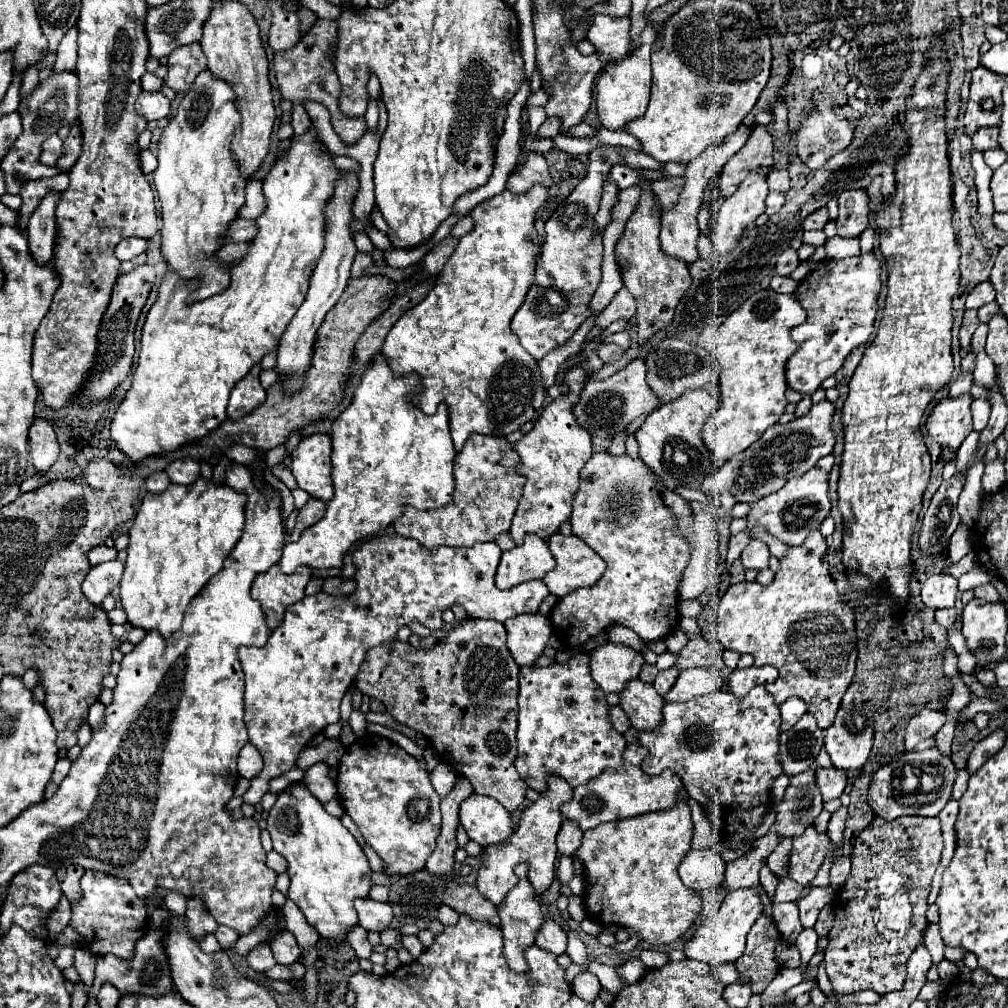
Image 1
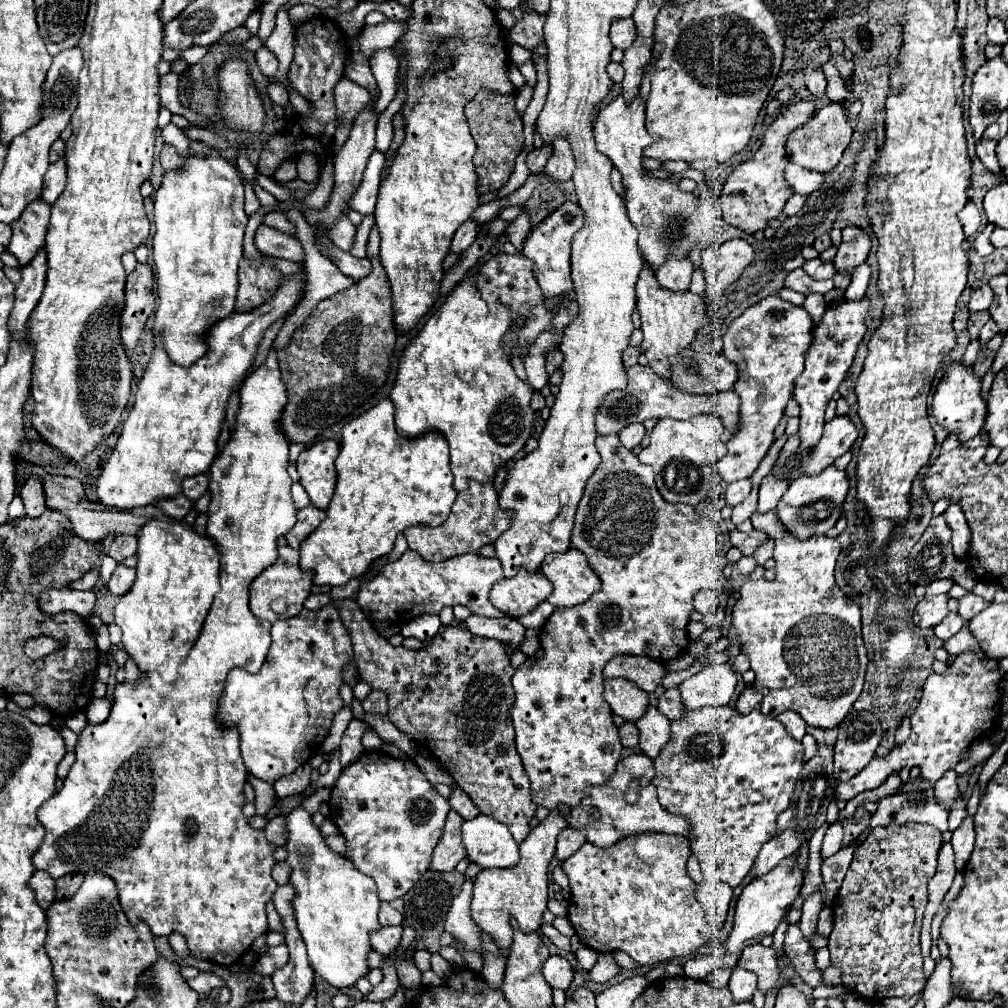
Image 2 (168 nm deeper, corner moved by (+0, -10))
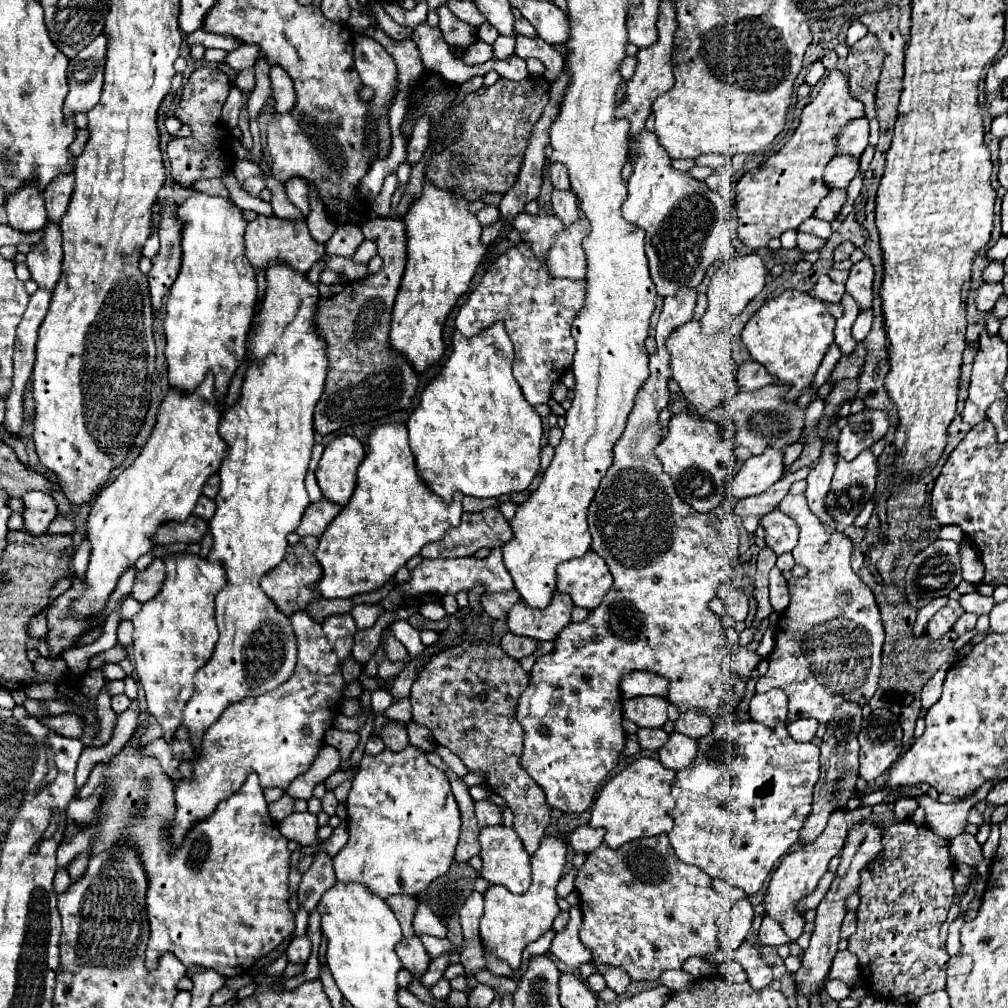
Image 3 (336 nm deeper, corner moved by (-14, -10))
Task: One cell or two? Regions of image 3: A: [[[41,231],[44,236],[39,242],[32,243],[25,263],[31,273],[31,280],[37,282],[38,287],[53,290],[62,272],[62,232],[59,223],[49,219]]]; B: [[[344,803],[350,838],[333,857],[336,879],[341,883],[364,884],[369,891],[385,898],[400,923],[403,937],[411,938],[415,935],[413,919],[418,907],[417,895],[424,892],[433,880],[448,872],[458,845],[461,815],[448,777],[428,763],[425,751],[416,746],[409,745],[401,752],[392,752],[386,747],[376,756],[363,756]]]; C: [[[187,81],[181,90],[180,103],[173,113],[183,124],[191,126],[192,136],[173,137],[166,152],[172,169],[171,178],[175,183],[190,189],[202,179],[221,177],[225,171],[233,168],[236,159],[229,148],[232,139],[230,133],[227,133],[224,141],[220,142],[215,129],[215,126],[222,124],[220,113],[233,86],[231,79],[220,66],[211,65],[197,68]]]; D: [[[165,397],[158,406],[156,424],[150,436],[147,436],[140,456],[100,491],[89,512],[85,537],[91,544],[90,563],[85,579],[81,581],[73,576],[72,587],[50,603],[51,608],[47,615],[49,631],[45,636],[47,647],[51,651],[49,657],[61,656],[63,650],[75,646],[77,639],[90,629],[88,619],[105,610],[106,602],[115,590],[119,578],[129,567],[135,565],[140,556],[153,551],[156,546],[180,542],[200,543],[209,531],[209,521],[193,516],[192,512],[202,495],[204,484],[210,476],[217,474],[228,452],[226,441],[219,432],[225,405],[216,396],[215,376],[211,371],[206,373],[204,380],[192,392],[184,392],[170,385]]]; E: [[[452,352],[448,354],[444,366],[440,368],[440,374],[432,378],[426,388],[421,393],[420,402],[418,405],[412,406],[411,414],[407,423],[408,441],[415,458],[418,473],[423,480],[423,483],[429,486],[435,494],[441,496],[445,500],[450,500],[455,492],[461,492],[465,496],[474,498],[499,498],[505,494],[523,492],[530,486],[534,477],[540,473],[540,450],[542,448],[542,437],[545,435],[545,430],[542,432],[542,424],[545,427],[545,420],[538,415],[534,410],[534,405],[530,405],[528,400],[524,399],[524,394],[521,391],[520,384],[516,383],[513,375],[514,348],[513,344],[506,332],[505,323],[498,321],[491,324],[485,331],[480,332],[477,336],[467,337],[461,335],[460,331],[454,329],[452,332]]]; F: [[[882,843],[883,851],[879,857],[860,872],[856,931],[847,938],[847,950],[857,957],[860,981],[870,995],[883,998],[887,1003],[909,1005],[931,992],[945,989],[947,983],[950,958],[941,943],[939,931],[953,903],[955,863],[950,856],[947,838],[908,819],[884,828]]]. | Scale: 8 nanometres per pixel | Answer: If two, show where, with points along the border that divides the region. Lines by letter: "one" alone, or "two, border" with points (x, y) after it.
A: one
B: two, border (416, 897), (411, 894), (395, 893), (385, 898)
C: one
D: two, border (191, 515), (179, 521), (164, 521), (150, 538), (155, 546)
E: one
F: one

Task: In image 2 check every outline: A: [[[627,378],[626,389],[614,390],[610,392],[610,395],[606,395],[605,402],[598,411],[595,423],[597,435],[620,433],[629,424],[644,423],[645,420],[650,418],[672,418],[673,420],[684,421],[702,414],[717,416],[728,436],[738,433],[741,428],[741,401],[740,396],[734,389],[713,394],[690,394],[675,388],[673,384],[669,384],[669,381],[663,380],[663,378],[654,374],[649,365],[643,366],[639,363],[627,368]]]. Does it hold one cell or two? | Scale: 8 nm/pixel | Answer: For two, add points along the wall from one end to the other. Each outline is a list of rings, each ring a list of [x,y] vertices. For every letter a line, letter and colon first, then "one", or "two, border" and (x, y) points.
A: one

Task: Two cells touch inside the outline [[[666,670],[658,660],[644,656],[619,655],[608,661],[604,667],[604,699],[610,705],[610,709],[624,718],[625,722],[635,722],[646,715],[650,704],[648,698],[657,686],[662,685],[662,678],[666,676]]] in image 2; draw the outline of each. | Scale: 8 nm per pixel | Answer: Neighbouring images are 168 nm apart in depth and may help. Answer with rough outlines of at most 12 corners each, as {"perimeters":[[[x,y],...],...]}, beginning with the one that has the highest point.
{"perimeters":[[[619,655],[604,667],[603,679],[625,679],[650,694],[666,670],[658,660]],[[604,680],[614,715],[635,722],[650,707],[648,693],[630,680]]]}

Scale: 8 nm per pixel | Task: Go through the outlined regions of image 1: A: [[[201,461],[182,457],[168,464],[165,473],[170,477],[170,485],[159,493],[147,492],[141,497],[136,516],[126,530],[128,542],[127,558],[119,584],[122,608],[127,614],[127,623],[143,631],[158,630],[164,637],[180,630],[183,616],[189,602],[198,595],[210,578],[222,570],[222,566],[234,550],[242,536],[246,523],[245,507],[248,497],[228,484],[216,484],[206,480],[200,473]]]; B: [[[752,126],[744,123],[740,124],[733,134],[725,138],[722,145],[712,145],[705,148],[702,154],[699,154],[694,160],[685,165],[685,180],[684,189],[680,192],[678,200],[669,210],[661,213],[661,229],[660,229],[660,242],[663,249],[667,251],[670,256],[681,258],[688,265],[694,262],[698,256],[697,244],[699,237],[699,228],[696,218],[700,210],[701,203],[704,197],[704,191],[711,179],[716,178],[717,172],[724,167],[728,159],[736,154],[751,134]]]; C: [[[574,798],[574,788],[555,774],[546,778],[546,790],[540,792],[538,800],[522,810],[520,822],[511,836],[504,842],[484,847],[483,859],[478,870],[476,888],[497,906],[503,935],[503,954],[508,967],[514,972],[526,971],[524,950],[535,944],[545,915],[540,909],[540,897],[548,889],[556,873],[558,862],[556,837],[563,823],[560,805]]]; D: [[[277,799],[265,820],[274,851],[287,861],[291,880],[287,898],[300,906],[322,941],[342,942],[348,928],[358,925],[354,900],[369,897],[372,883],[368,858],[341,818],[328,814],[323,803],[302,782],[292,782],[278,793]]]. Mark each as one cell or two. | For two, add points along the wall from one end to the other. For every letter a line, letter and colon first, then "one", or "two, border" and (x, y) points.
A: two, border (199, 475), (193, 481), (186, 484), (171, 483)
B: one
C: two, border (540, 895), (528, 881), (528, 865), (521, 862), (514, 868), (516, 883), (498, 906)
D: one

